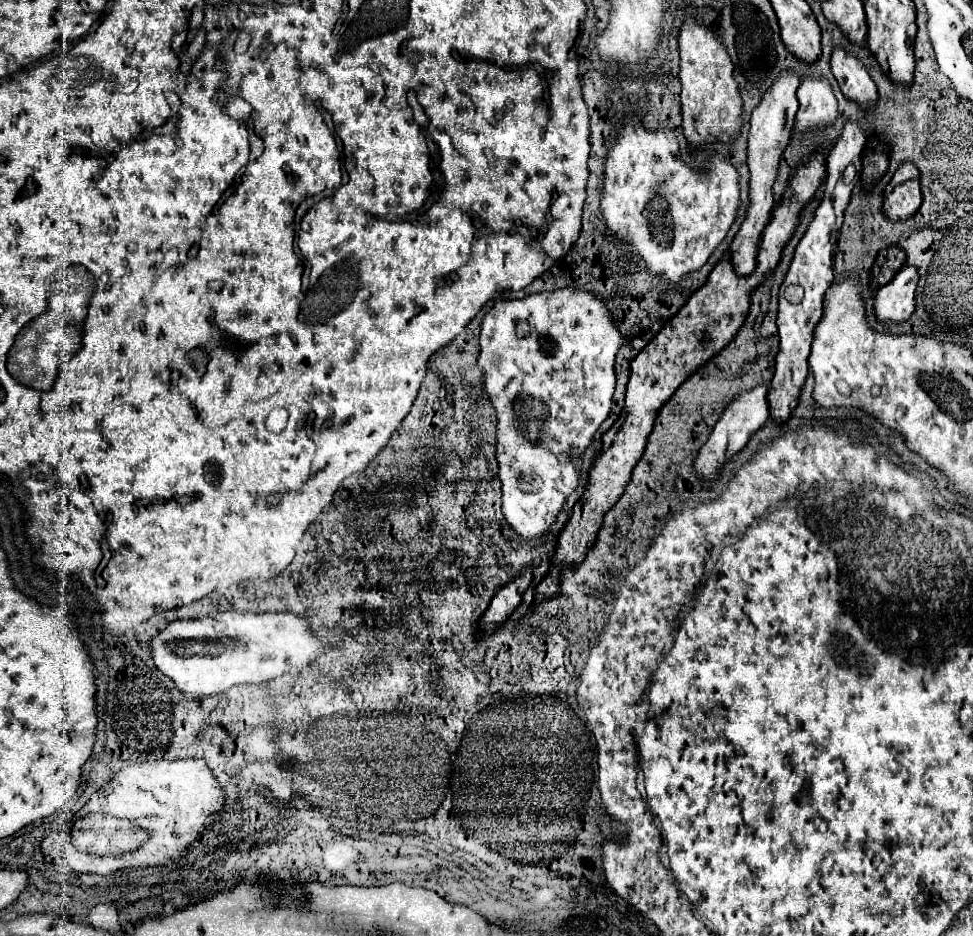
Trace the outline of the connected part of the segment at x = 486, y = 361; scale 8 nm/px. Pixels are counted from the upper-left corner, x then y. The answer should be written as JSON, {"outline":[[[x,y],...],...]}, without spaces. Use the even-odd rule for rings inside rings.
{"outline":[[[561,289],[561,291],[551,291],[551,293],[535,293],[535,295],[527,295],[523,299],[515,299],[515,301],[497,301],[493,305],[493,309],[485,315],[483,325],[481,325],[481,353],[479,353],[479,367],[485,373],[485,387],[487,393],[491,397],[491,403],[497,411],[497,461],[499,461],[499,479],[501,479],[501,491],[503,491],[503,515],[507,519],[507,523],[513,527],[513,531],[523,537],[523,539],[535,539],[545,535],[551,525],[555,523],[565,499],[577,489],[579,485],[579,469],[581,469],[581,455],[585,453],[585,449],[589,447],[595,431],[599,429],[599,425],[607,419],[609,411],[611,411],[611,397],[615,391],[615,371],[613,371],[613,363],[615,363],[615,355],[617,349],[623,345],[623,335],[617,331],[617,327],[613,327],[613,319],[609,317],[609,311],[605,309],[605,305],[589,291],[577,291],[577,289]],[[565,455],[565,459],[561,461],[559,457]]]}

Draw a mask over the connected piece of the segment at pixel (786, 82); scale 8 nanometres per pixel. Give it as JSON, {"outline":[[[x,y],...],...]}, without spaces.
{"outline":[[[783,71],[779,75],[777,83],[763,95],[761,103],[751,113],[749,157],[747,157],[747,165],[749,165],[749,171],[751,171],[749,207],[747,207],[747,215],[745,215],[745,221],[743,221],[739,233],[735,235],[735,239],[729,245],[729,255],[731,255],[729,261],[733,265],[733,271],[739,277],[749,277],[757,267],[757,251],[759,251],[761,235],[763,235],[767,223],[771,221],[771,211],[775,207],[771,187],[773,187],[773,181],[777,177],[777,167],[779,167],[781,155],[783,155],[785,147],[789,145],[793,123],[795,123],[795,113],[799,109],[799,101],[795,97],[797,87],[799,87],[799,77],[793,75],[791,71]]]}

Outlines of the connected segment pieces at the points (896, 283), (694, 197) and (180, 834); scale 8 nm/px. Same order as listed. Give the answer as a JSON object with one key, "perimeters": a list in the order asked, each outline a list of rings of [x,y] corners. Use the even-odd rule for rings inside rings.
{"perimeters":[[[[903,267],[891,283],[883,285],[873,301],[875,319],[881,323],[901,323],[909,319],[915,311],[915,289],[917,289],[917,269]]],[[[631,109],[621,127],[617,143],[611,147],[605,161],[605,189],[601,195],[601,209],[607,229],[613,237],[625,239],[647,263],[651,275],[659,275],[677,283],[685,273],[697,271],[725,239],[739,205],[739,173],[721,155],[711,157],[711,167],[705,173],[695,173],[685,167],[679,155],[679,143],[675,133],[661,129],[649,133],[641,127],[637,113]]],[[[203,759],[131,763],[79,811],[63,855],[73,871],[97,875],[111,875],[127,867],[169,865],[193,847],[223,809],[225,791]],[[105,817],[123,819],[127,825],[111,825]]]]}

